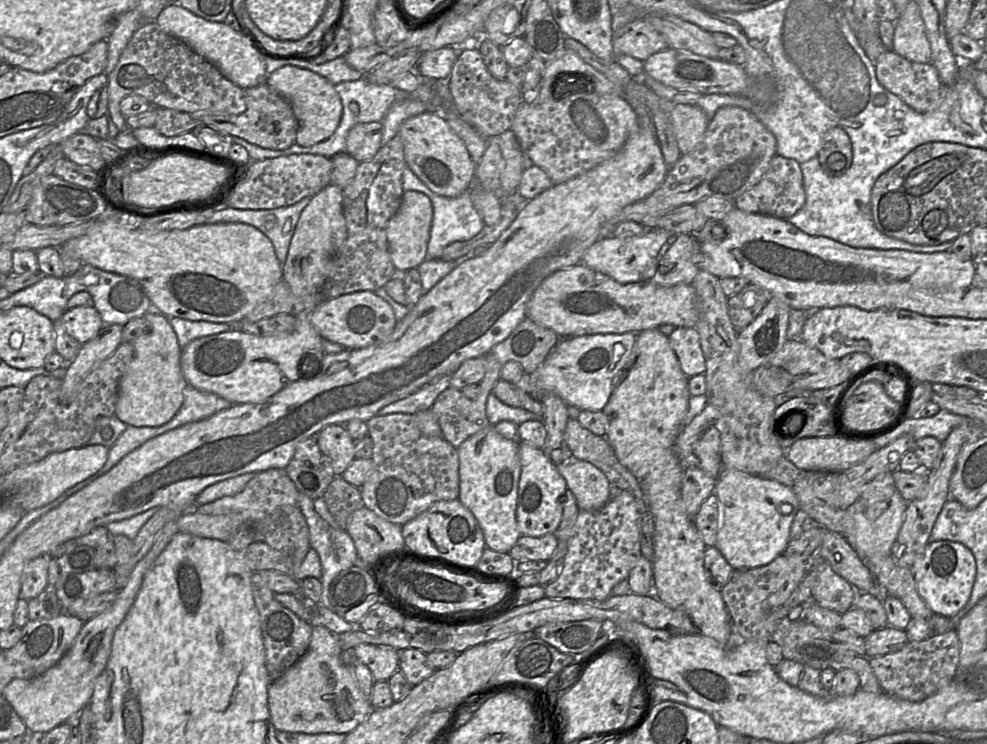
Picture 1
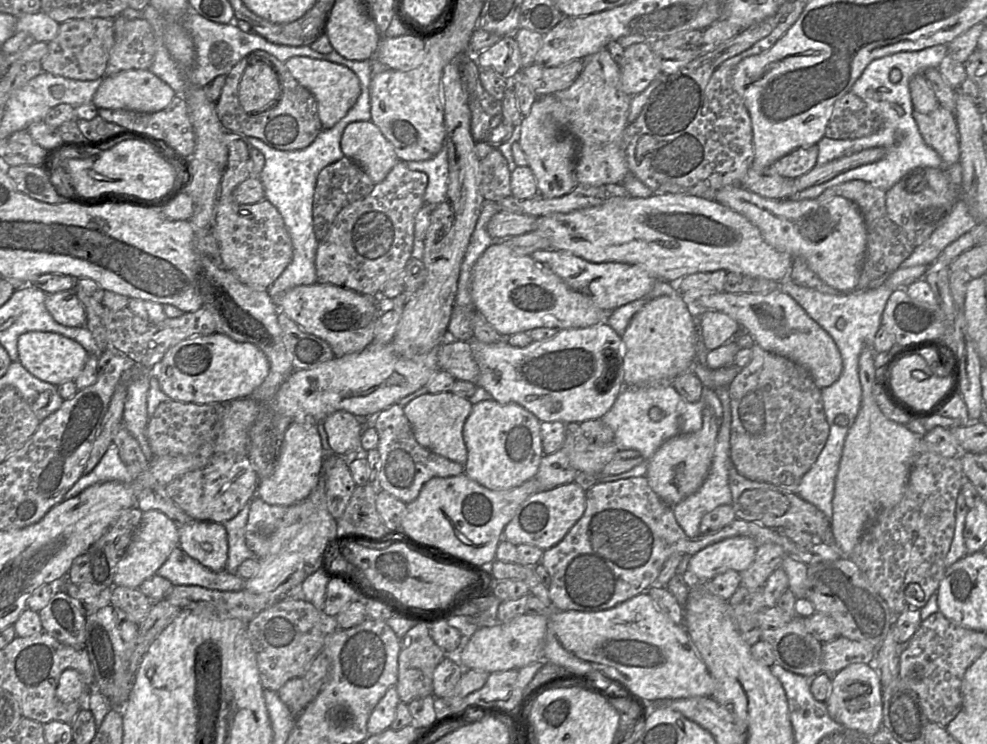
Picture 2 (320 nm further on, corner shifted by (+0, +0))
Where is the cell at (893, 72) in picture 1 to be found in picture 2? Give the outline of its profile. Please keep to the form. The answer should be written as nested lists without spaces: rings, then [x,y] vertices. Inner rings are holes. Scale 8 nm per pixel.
[[[939,106],[931,113],[922,114],[914,110],[912,115],[924,142],[937,152],[946,165],[960,161],[958,129],[954,113]]]

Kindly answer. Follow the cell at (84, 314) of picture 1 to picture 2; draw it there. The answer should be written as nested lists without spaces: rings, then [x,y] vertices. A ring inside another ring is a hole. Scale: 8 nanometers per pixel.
[[[74,289],[47,294],[45,306],[53,319],[60,325],[81,327],[86,324],[85,308]]]

